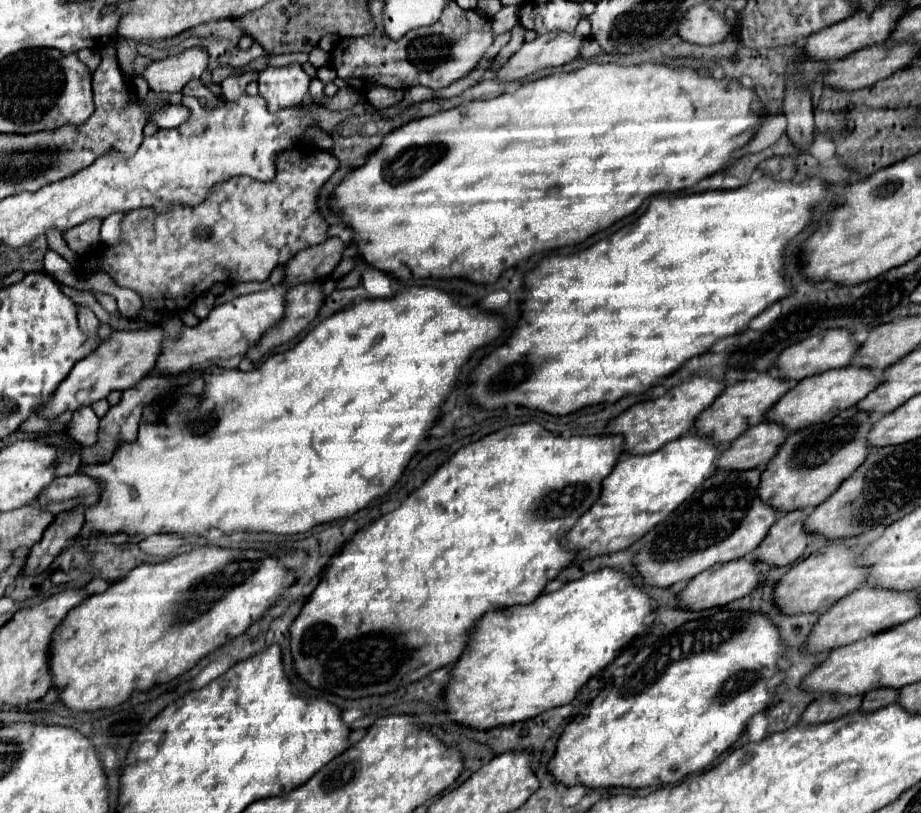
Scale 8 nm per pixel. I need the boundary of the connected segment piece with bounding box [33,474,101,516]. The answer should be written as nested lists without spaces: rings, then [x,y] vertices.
[[[73,474],[73,476],[61,476],[55,478],[53,484],[33,504],[41,504],[41,508],[49,508],[55,516],[65,512],[65,508],[73,508],[73,504],[85,504],[93,506],[99,502],[101,488],[99,484],[85,476],[85,474]]]

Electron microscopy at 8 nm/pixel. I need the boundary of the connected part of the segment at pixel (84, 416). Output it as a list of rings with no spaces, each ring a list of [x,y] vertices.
[[[85,406],[73,412],[71,422],[65,426],[65,434],[75,442],[79,442],[81,446],[89,446],[93,444],[93,440],[97,440],[97,428],[99,428],[99,418],[89,406]]]

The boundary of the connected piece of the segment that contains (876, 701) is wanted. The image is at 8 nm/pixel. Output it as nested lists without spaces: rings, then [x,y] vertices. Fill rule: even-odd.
[[[879,688],[873,690],[869,694],[863,696],[863,704],[861,704],[861,712],[875,712],[881,706],[889,706],[897,700],[897,690],[893,688]]]

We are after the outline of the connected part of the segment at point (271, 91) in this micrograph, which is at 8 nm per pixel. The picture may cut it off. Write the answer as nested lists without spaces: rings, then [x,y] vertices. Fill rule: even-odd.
[[[299,64],[283,68],[267,68],[259,74],[259,96],[265,98],[269,112],[279,112],[281,108],[303,104],[309,92],[311,78],[303,72]]]

